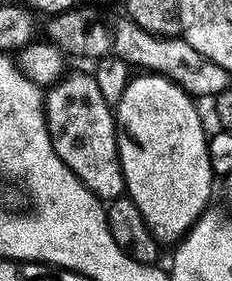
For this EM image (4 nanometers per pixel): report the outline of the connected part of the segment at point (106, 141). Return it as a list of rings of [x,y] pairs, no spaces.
[[[65,74],[47,88],[44,96],[44,116],[48,122],[54,153],[101,201],[119,199],[125,194],[124,174],[116,144],[116,116],[102,97],[95,74]]]

